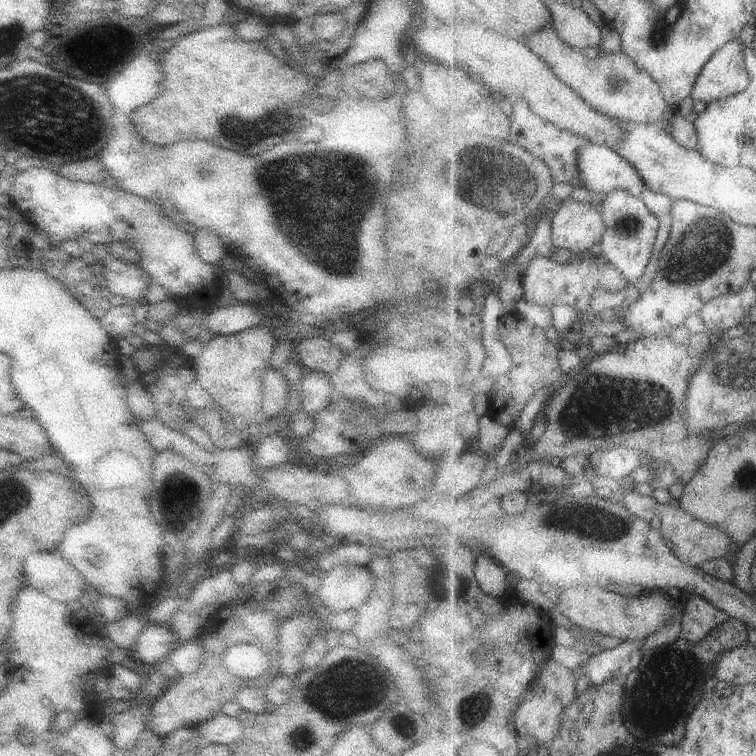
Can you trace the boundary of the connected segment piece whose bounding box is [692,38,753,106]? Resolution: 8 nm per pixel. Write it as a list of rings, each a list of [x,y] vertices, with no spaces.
[[[738,38],[722,47],[705,66],[692,97],[709,106],[745,91],[752,82],[746,48]]]

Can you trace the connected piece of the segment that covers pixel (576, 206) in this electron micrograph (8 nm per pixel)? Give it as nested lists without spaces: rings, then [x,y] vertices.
[[[568,199],[554,218],[554,244],[558,248],[572,251],[575,256],[582,256],[584,252],[600,245],[608,231],[609,225],[606,224],[604,213],[596,204],[587,201]]]

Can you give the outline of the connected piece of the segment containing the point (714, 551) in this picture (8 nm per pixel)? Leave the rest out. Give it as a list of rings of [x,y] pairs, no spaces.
[[[659,504],[659,515],[663,518],[660,528],[673,546],[677,555],[688,564],[701,567],[712,558],[724,557],[728,561],[736,561],[737,554],[732,550],[732,540],[728,534],[720,532],[721,528],[709,525],[707,522],[694,520],[693,516],[680,507],[669,504]]]

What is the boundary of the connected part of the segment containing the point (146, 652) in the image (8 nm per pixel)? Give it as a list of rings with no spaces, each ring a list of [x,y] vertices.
[[[150,622],[136,641],[134,655],[155,669],[167,660],[177,644],[178,640],[167,624]]]

